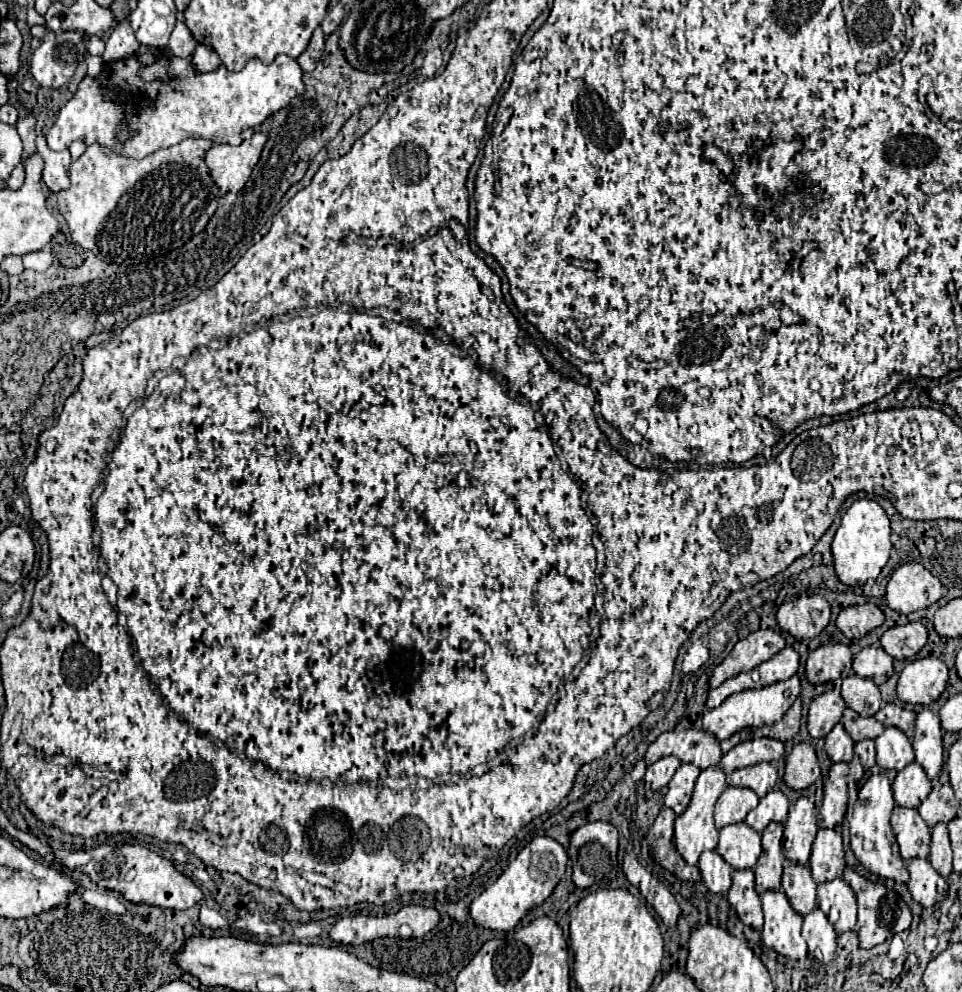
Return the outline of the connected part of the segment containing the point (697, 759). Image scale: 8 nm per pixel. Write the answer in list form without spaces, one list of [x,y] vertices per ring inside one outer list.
[[[670,730],[660,734],[646,750],[644,762],[652,764],[664,756],[676,756],[680,762],[690,762],[700,770],[716,766],[722,758],[720,742],[704,730]]]

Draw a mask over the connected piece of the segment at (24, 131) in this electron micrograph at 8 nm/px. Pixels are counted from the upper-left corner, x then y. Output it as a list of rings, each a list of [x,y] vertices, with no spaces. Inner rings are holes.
[[[26,116],[24,120],[20,120],[16,124],[16,130],[18,130],[18,136],[24,144],[24,152],[22,152],[22,160],[30,158],[32,154],[36,154],[36,146],[34,146],[34,140],[36,140],[36,132],[34,132],[34,124],[36,124],[36,118],[34,116]]]

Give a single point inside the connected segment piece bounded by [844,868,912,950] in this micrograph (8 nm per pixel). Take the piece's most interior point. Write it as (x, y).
(881, 912)

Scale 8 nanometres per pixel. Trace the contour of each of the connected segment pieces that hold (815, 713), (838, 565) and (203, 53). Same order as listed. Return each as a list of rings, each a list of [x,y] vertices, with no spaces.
[[[832,688],[820,696],[816,696],[810,704],[808,712],[808,732],[812,738],[824,738],[842,718],[844,700],[840,690]]]
[[[856,500],[842,516],[832,540],[834,570],[838,580],[846,586],[862,586],[868,580],[876,580],[890,558],[890,548],[890,520],[886,512],[874,500]]]
[[[198,44],[192,56],[192,62],[196,66],[196,72],[212,72],[220,66],[220,58],[216,56],[216,52],[204,44]]]

